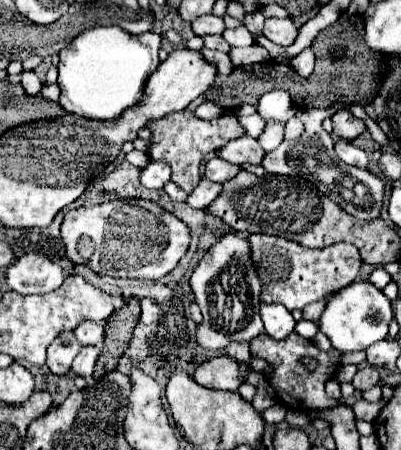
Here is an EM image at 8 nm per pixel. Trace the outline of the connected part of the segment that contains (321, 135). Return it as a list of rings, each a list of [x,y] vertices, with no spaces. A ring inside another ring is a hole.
[[[343,105],[299,111],[297,117],[301,117],[301,121],[305,121],[305,133],[295,141],[285,139],[287,141],[285,145],[281,143],[275,151],[267,153],[263,159],[263,167],[267,169],[267,173],[273,173],[273,175],[289,175],[289,177],[309,179],[309,183],[313,183],[319,191],[329,195],[329,199],[339,203],[349,215],[363,219],[363,221],[373,221],[373,219],[381,217],[383,199],[385,199],[385,183],[381,177],[377,177],[369,169],[363,169],[363,167],[359,169],[359,167],[341,163],[337,159],[337,155],[333,151],[333,139],[321,127],[321,121],[325,117],[333,117],[339,109],[343,109]]]

